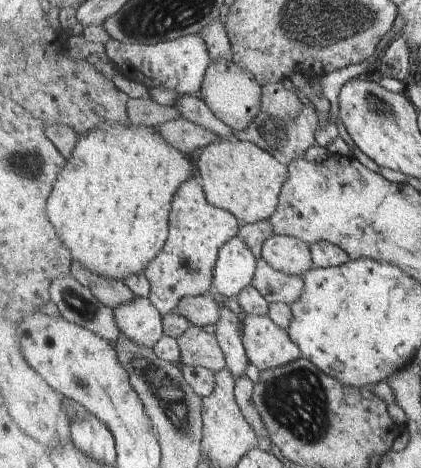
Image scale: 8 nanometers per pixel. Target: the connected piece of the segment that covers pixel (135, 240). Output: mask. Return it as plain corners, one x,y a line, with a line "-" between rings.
130,120
127,123
102,121
101,126
82,135
79,138
77,147
74,149
72,158
67,162
64,169
58,175
58,186
54,186
54,194
50,196
48,202
48,210
50,210
50,220
54,222
57,233
61,236
71,250
72,260
81,262
81,265
86,266
87,269
100,273
102,276
116,279
117,281
125,281
130,275
138,274
144,271
158,255
161,250
165,248
166,241
169,237
169,220
171,210
173,209
173,198
178,192
178,189
194,177
194,170
198,170
198,166
194,166
190,162
188,154
178,150
172,146
161,134
160,128
146,125
137,125

